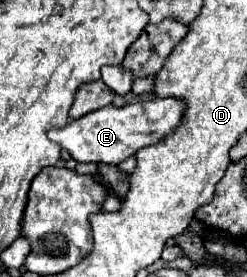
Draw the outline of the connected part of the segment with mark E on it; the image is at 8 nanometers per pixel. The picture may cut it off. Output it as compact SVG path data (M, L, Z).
M153 98L147 102L127 104L127 106L103 106L93 110L77 120L71 120L67 126L59 130L51 130L49 138L71 152L71 158L77 162L105 162L105 164L121 164L137 150L161 142L169 136L179 124L181 116L185 114L187 104L179 98Z

